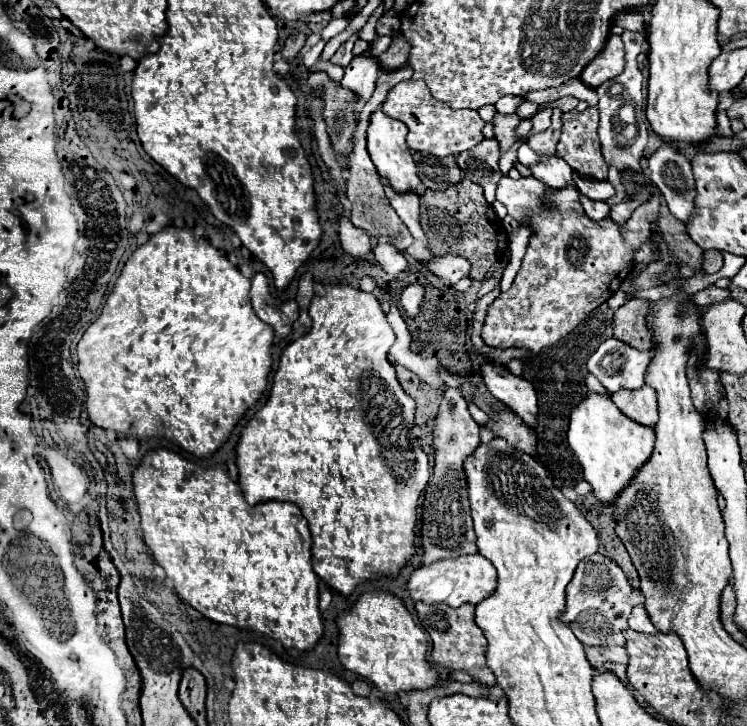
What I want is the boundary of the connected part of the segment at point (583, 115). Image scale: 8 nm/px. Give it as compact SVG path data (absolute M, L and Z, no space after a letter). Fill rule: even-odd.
M589 106L583 112L565 112L561 122L563 130L557 142L557 156L563 158L581 176L607 180L607 164L601 156L601 144L597 138L597 108Z

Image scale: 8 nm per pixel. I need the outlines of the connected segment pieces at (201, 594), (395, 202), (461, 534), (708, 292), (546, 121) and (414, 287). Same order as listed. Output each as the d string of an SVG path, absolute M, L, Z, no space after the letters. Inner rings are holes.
M163 448L155 450L155 452L149 452L143 458L143 462L139 464L139 468L133 474L133 486L135 486L135 498L137 498L139 514L141 514L143 540L153 550L153 560L165 570L167 578L173 580L175 592L181 600L185 600L189 606L193 606L199 614L203 614L211 622L229 624L229 626L237 626L241 630L259 632L263 636L279 640L285 648L295 648L299 652L307 652L319 642L319 638L323 636L323 622L321 622L321 612L317 608L317 602L319 602L319 576L311 568L313 540L311 540L311 534L309 534L309 528L307 528L307 520L303 518L303 514L299 512L299 508L295 504L263 502L263 504L257 504L257 506L249 506L245 502L245 496L243 496L239 484L233 482L223 468L215 466L215 468L205 470L199 464L189 462L189 460L181 458L179 454L175 454L171 450L163 450Z
M381 180L381 184L385 186L385 194L391 200L391 206L397 212L397 216L409 228L409 232L413 234L413 238L417 238L427 248L429 246L427 244L427 236L425 236L425 232L423 232L423 228L419 224L419 196L413 194L413 192L397 194L397 192L391 190L391 186L385 180Z
M443 386L443 400L439 404L439 412L435 416L433 426L433 448L435 448L435 478L425 490L423 502L423 522L421 522L421 540L423 540L423 562L433 564L445 558L457 558L465 554L477 554L475 546L475 530L471 520L469 496L467 496L467 480L465 480L465 458L475 452L479 446L479 424L471 418L467 410L467 402L459 390Z
M709 286L697 294L693 294L693 304L697 304L699 308L707 308L711 304L717 304L717 302L723 302L725 298L729 298L731 292L727 288L717 288L717 286Z
M543 108L541 112L537 112L537 114L531 118L531 122L533 122L533 128L531 128L531 132L529 132L529 134L525 134L525 136L523 136L523 140L525 140L525 142L529 140L529 136L531 136L531 134L543 132L543 130L547 130L547 128L551 126L551 110L549 110L549 108Z
M411 284L411 286L407 286L403 290L403 294L401 294L401 306L403 306L403 310L409 316L415 316L417 314L419 304L423 300L423 292L425 292L425 288L421 284Z

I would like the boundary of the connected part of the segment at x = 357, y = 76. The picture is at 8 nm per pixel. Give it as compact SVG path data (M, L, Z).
M365 54L355 56L351 60L351 64L345 68L345 76L341 80L341 86L349 88L349 90L353 90L355 94L361 96L361 100L355 104L357 114L361 112L365 102L371 98L379 72L381 72L381 66L379 66L377 58L365 56Z

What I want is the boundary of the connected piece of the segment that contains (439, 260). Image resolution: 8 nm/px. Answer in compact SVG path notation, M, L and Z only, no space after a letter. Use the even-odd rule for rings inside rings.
M447 254L447 256L431 256L431 260L427 262L427 270L433 272L435 276L439 276L439 278L451 282L451 284L455 284L461 278L469 276L471 266L467 264L465 258Z

